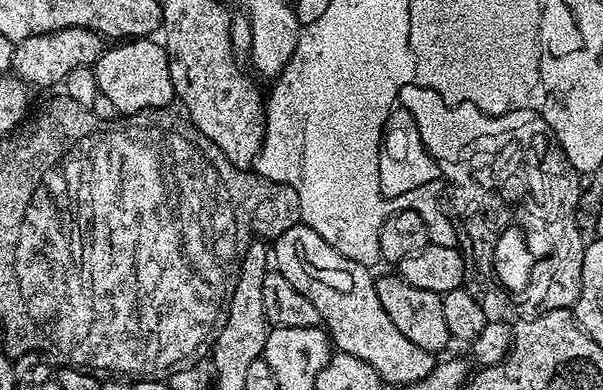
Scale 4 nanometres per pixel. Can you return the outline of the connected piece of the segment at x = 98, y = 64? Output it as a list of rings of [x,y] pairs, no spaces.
[[[150,37],[132,38],[130,40],[120,41],[112,48],[104,49],[103,55],[96,60],[94,64],[97,84],[99,85],[100,94],[109,96],[109,101],[119,109],[120,115],[135,116],[138,110],[159,110],[162,106],[167,106],[170,102],[176,101],[173,80],[169,76],[169,60],[167,59],[166,45],[159,46]]]

